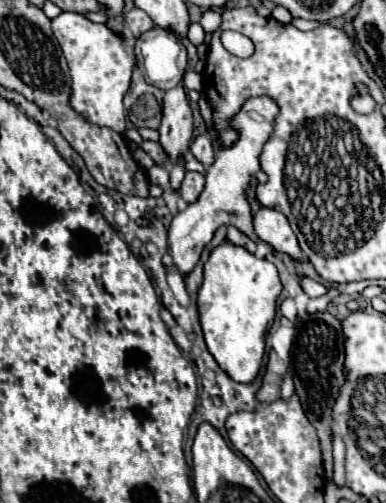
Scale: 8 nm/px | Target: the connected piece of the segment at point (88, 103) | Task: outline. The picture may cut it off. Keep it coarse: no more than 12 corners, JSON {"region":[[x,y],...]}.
{"region":[[88,19],[52,31],[72,75],[72,107],[126,129],[132,45]]}

